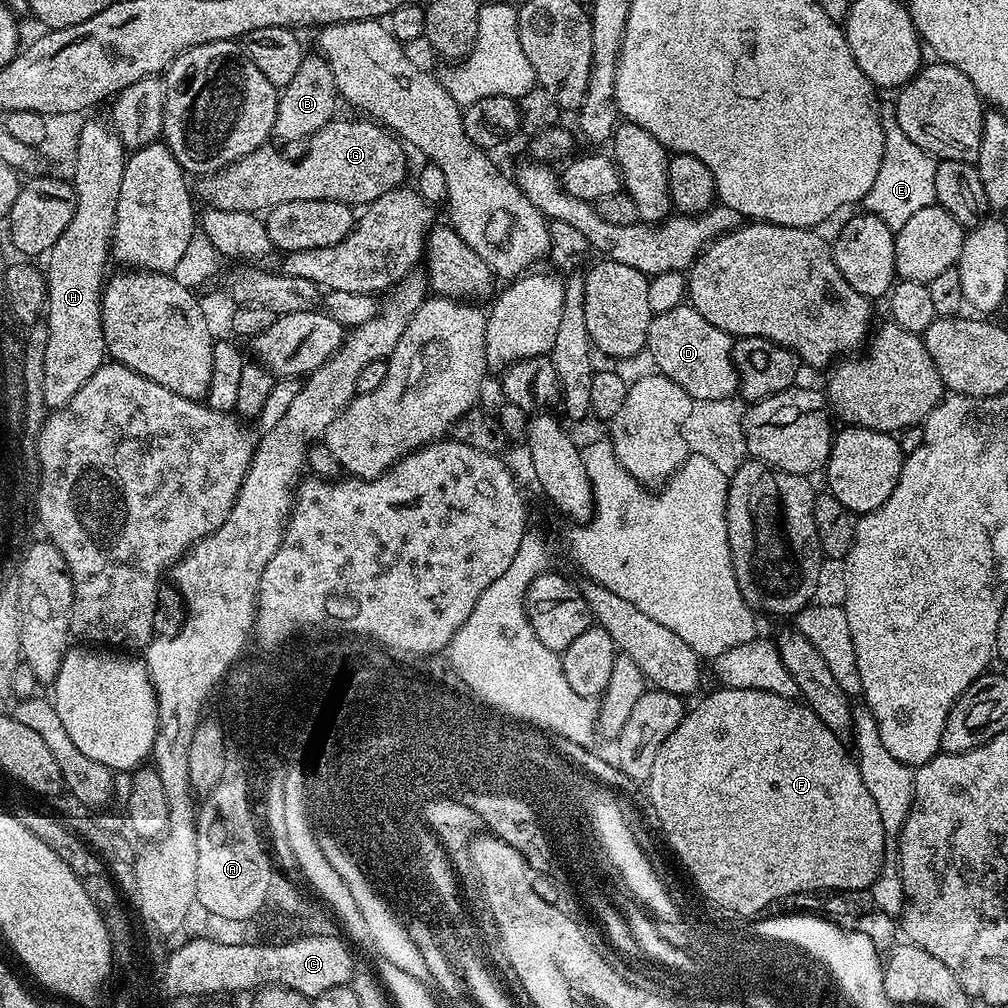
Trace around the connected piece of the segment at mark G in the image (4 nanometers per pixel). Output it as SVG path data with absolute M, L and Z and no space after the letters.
M333 118L322 130L308 137L303 145L304 153L297 160L283 156L275 143L263 144L258 150L246 154L238 162L226 166L221 172L203 177L200 185L195 185L194 192L205 201L207 207L218 210L242 210L243 212L263 213L265 210L277 208L286 202L302 202L303 200L333 200L349 206L367 206L382 198L390 190L401 187L408 176L408 156L405 145L383 124L371 119L340 120Z

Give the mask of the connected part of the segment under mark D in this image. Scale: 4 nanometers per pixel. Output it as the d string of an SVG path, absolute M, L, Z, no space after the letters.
M683 302L676 308L665 312L655 313L650 322L648 331L648 343L646 345L647 355L652 355L652 360L656 363L655 371L674 383L692 396L693 400L700 399L730 399L737 395L740 386L740 375L736 373L736 367L732 361L732 346L734 340L728 333L718 330L698 310L693 308L691 303Z

